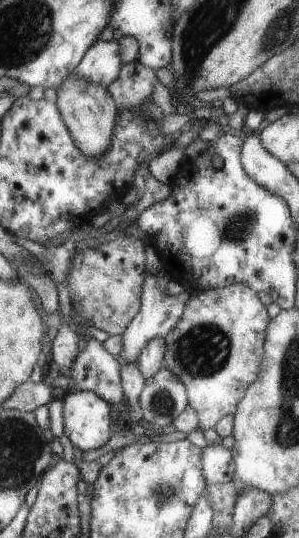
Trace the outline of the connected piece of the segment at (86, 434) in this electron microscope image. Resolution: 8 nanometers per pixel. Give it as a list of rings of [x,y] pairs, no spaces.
[[[69,391],[61,399],[63,434],[78,453],[98,449],[111,436],[113,409],[95,393]]]

